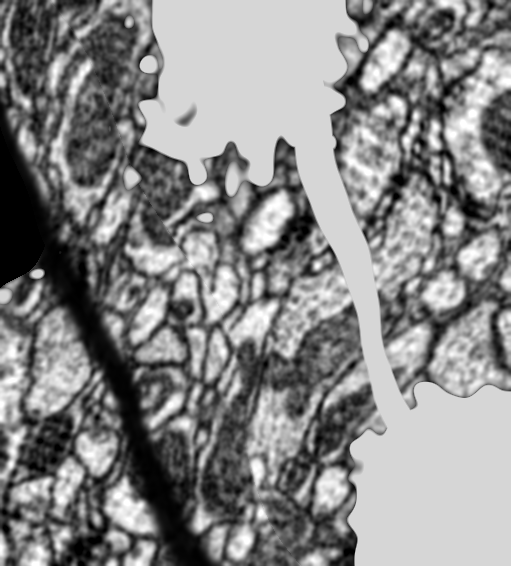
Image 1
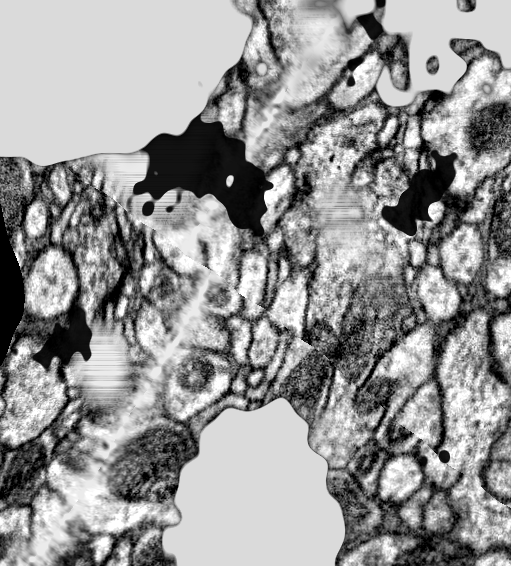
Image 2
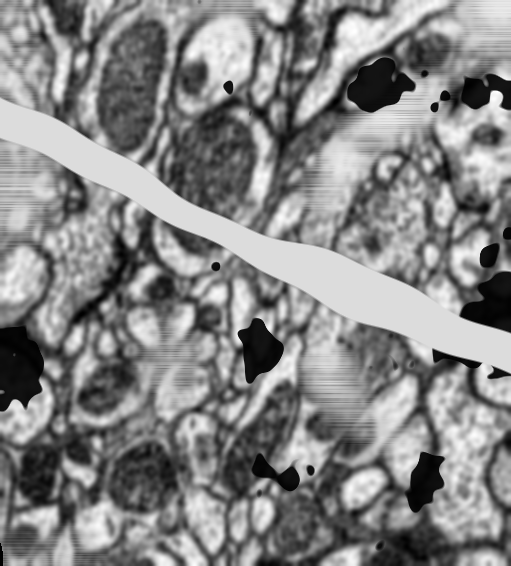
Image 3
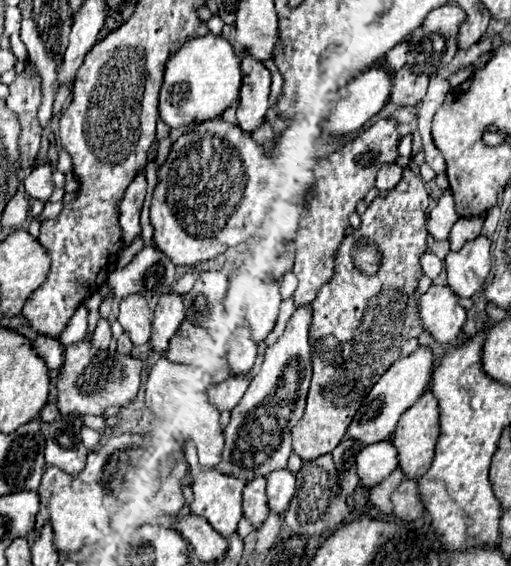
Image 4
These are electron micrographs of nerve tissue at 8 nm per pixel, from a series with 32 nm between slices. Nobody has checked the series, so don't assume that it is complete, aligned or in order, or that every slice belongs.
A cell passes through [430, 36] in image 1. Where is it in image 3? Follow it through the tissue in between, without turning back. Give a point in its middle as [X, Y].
[434, 47]

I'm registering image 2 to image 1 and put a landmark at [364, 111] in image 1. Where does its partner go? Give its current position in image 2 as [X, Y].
[337, 116]

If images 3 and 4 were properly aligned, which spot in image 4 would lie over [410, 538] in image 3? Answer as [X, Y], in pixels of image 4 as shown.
[416, 525]

